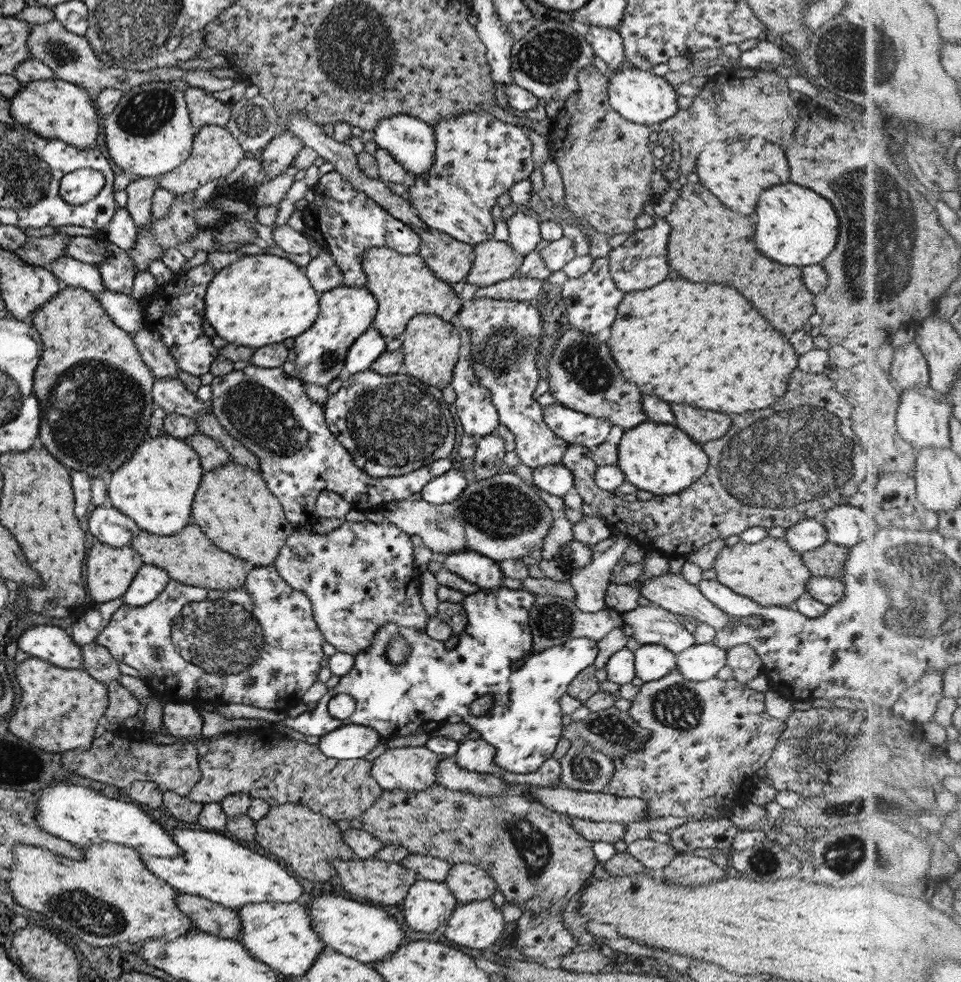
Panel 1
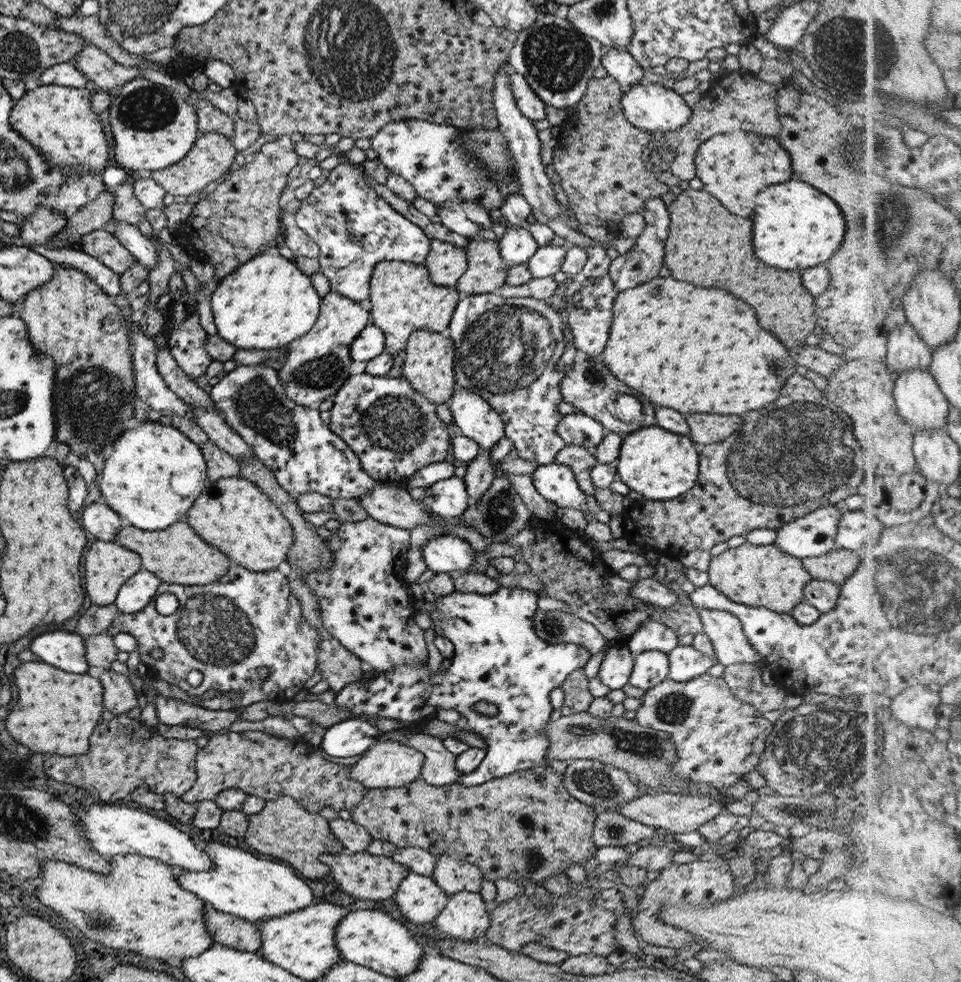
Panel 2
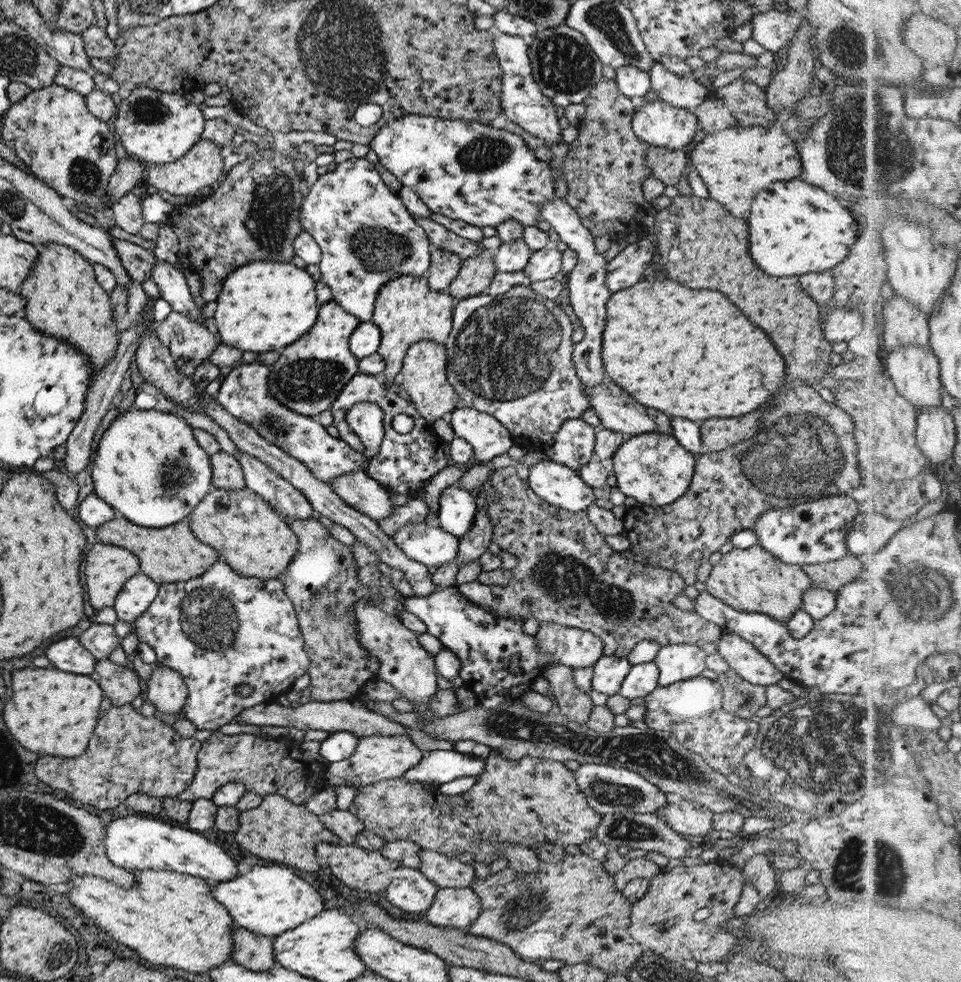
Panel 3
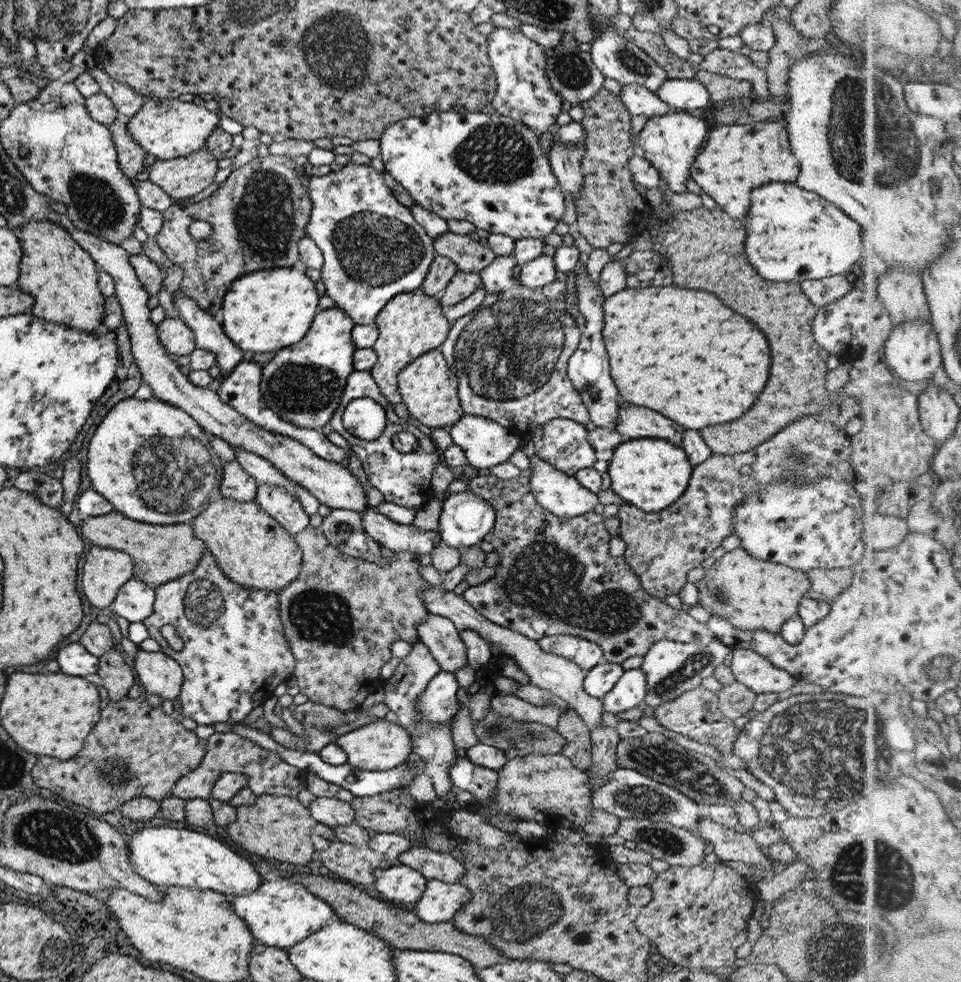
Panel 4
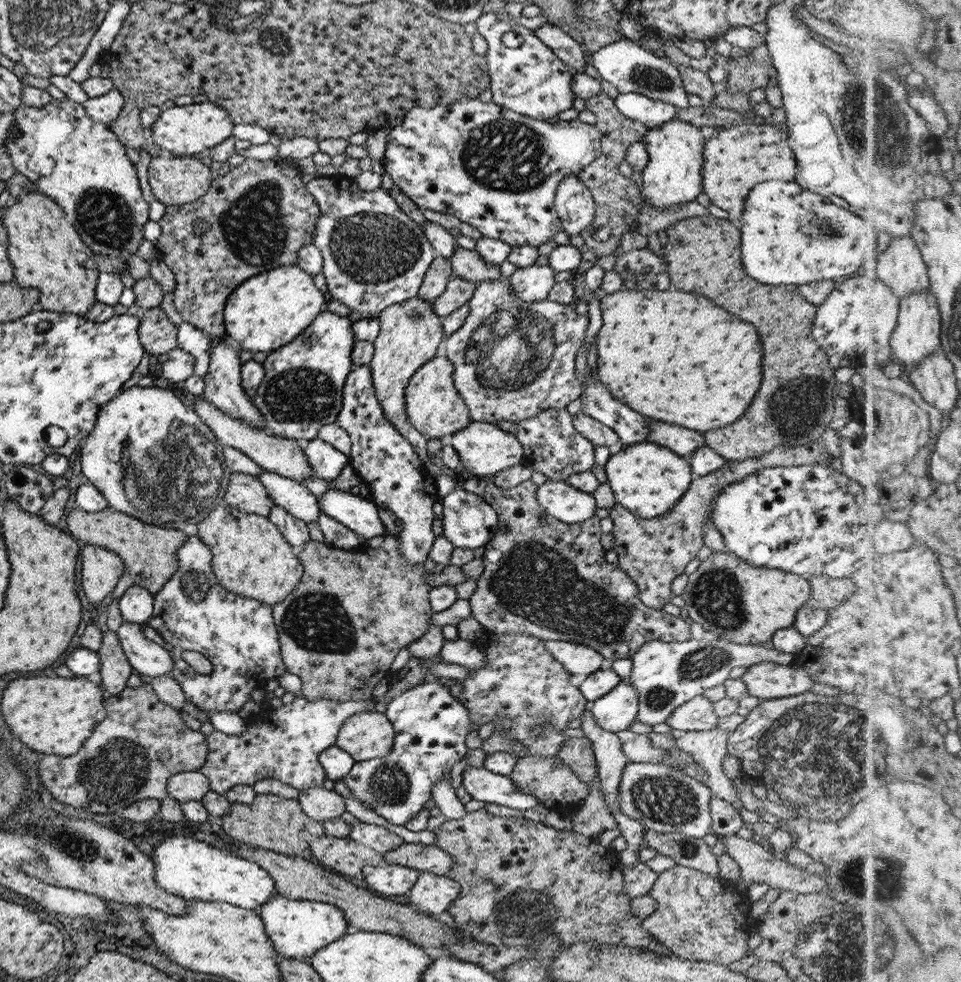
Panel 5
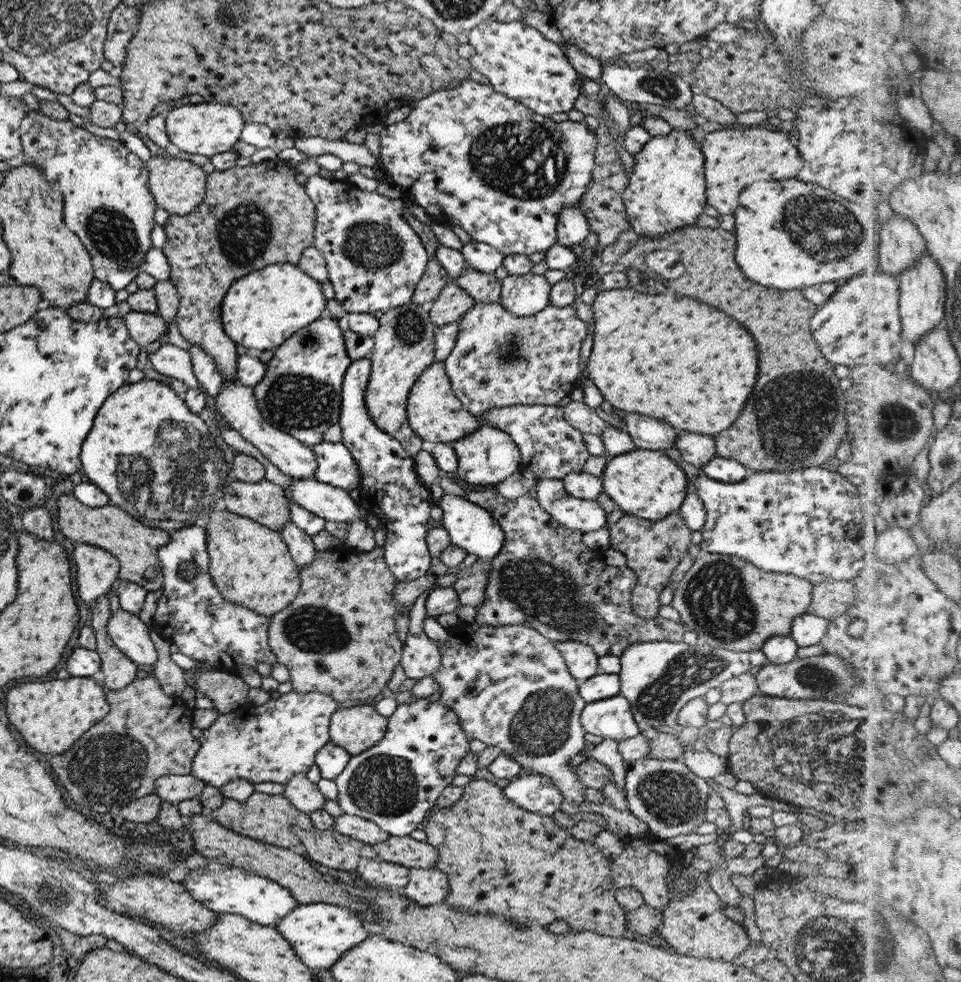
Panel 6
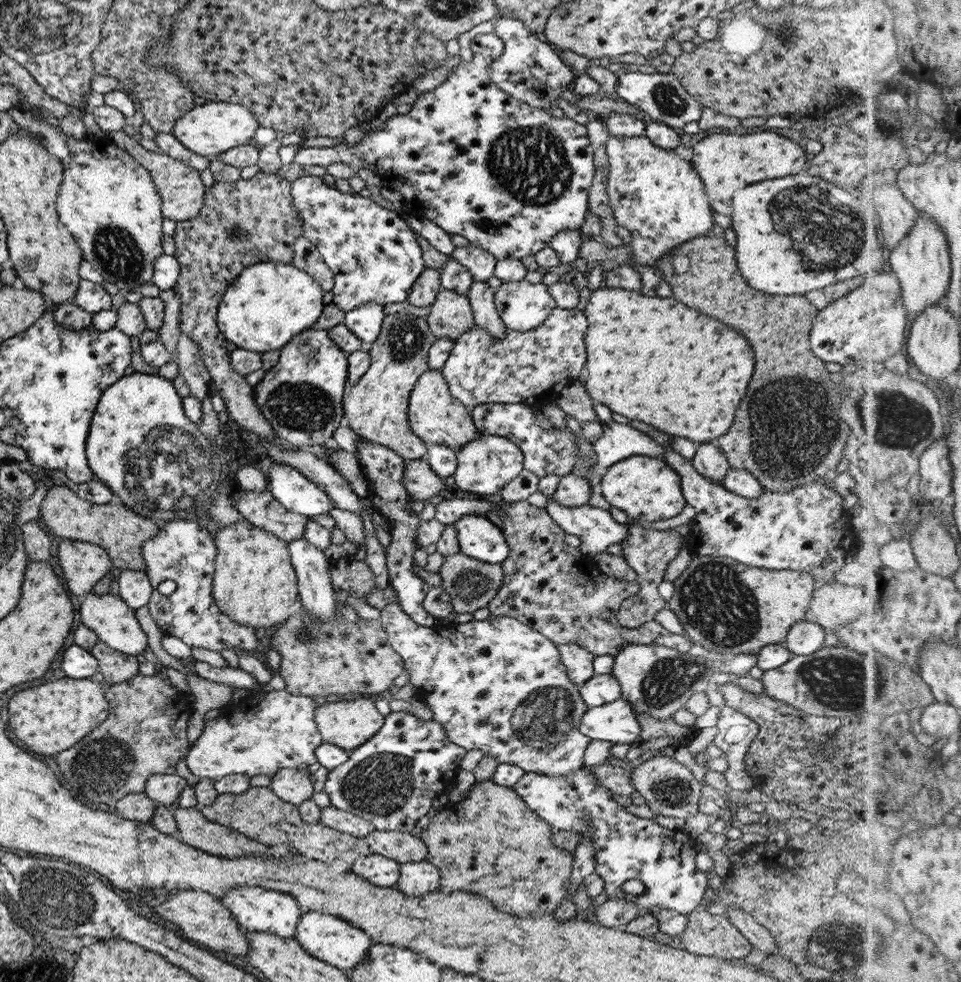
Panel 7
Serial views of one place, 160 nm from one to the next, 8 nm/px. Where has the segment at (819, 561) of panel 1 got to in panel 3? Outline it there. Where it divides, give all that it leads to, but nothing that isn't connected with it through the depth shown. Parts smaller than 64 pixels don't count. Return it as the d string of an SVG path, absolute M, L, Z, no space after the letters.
M851 554L829 562L802 566L802 571L809 577L812 586L834 592L851 582L862 569L861 558Z

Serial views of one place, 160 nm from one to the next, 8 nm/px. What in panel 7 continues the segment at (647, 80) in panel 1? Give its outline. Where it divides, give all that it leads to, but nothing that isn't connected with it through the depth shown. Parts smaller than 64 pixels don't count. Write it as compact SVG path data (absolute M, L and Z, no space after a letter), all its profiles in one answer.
M613 136L605 142L608 158L608 177L606 193L609 206L613 209L613 220L616 226L629 232L627 248L631 252L633 265L643 269L653 267L663 254L676 251L681 244L707 234L711 228L711 208L707 204L707 196L695 172L692 162L679 157L673 149L662 149L650 140L641 136Z

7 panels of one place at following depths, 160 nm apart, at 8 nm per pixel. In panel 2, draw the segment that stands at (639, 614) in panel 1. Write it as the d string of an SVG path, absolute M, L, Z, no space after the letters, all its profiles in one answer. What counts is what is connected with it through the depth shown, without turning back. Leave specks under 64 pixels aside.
M643 621L626 639L625 645L632 656L639 653L658 650L667 654L682 640L678 640L677 633L668 626L657 621Z

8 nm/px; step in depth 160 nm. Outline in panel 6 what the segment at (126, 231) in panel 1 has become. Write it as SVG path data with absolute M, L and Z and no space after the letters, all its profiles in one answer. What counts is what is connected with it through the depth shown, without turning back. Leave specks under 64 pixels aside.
M236 379L222 380L219 390L214 396L213 408L220 418L226 420L230 429L236 430L247 442L255 446L277 470L293 479L313 478L316 462L312 450L263 420L253 396L252 386L242 385Z

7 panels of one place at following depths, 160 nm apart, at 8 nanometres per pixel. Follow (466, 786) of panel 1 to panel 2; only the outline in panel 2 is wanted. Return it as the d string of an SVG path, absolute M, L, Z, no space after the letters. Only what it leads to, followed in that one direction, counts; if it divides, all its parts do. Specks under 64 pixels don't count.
M407 729L403 732L409 732L404 741L399 741L418 750L423 754L423 765L421 765L420 777L423 782L435 785L447 785L455 783L463 772L455 770L456 754L449 752L443 745L442 740L429 737L419 733L416 729Z

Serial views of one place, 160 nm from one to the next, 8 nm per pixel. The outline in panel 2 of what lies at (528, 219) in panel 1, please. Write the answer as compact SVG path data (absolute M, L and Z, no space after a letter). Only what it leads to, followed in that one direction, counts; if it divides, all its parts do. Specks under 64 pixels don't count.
M526 226L508 228L497 242L501 259L509 266L526 263L538 248Z

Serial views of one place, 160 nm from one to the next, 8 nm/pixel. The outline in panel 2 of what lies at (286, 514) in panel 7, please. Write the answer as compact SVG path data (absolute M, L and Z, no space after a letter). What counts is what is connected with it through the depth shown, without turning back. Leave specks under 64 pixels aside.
M207 440L198 445L206 464L206 475L209 481L230 476L239 476L240 463L223 449Z

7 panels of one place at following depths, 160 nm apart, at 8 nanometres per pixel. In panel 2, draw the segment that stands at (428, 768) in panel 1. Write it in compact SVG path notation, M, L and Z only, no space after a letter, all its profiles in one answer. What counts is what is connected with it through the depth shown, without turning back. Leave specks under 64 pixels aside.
M377 740L361 755L355 764L349 766L348 777L364 784L368 789L374 788L399 788L417 777L423 765L423 754L410 746L397 741Z

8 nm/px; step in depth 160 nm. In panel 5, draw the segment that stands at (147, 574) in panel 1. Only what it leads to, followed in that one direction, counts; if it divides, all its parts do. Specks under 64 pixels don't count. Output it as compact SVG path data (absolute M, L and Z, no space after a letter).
M141 587L126 589L117 602L122 620L139 624L150 618L152 616L152 595Z

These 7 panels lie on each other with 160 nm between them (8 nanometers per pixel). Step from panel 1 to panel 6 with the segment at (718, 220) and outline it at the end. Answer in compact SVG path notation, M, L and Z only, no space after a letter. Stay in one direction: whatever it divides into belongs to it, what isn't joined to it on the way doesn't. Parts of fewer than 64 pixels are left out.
M693 225L674 230L673 240L669 240L669 248L679 253L678 262L683 264L683 274L675 280L663 280L663 284L677 294L691 296L709 306L715 306L717 310L737 320L753 336L759 350L759 374L755 380L755 388L749 394L745 408L737 415L732 425L712 436L715 454L739 462L749 472L793 472L802 468L827 467L830 456L843 456L846 436L844 405L847 400L844 398L844 384L835 375L835 366L821 356L809 332L809 319L818 306L805 300L799 289L769 290L747 280L733 260L735 236L723 228L699 228Z

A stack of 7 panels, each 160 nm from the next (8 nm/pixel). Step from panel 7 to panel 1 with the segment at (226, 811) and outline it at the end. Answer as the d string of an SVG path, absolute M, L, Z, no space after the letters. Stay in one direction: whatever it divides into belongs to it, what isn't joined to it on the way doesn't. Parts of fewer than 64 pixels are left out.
M292 802L270 807L261 820L254 821L255 839L261 848L277 858L285 860L295 875L313 882L335 880L337 872L329 864L329 859L345 861L353 858L352 850L341 838L335 822L317 814L301 804Z

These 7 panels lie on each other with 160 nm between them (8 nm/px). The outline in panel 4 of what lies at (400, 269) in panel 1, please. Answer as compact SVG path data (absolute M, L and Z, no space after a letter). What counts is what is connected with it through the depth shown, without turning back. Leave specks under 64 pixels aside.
M417 288L389 299L377 313L374 323L378 330L378 337L371 348L375 352L376 360L369 371L379 392L390 405L394 406L402 401L396 387L399 371L406 364L417 359L417 356L438 348L448 335L450 322L445 318L439 298L425 296L421 288Z

